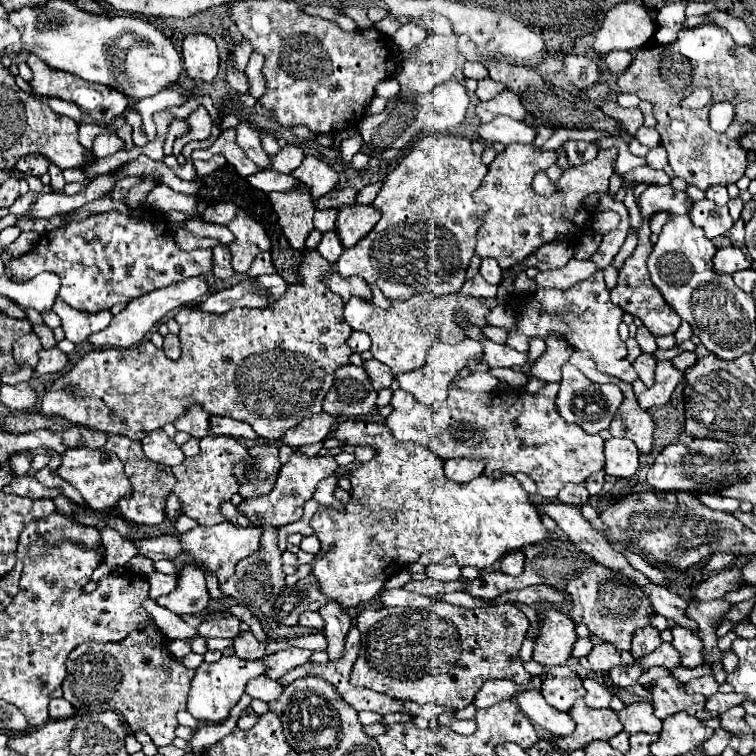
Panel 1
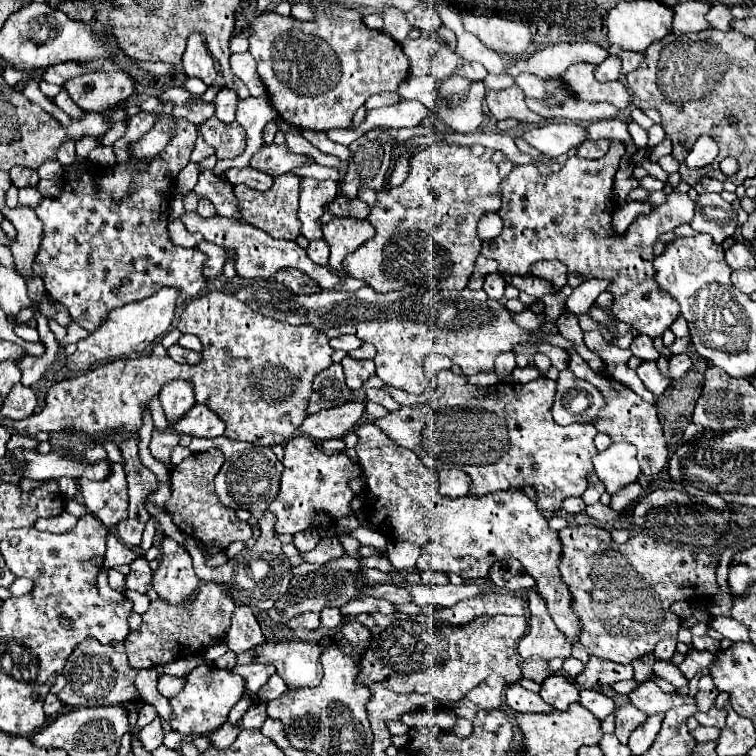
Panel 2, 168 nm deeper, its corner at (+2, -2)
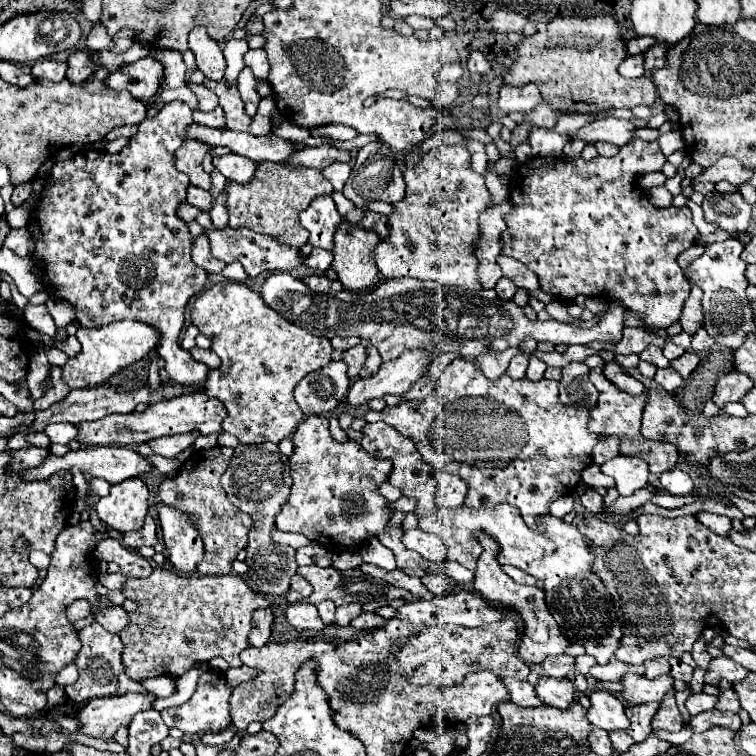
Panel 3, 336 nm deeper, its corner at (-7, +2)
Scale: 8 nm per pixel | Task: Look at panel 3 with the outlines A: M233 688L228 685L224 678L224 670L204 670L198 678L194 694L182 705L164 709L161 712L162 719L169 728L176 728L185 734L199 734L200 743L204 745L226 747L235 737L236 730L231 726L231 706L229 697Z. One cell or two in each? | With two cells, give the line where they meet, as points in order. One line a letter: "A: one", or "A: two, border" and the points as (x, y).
A: two, border (231, 727), (217, 731), (208, 731), (200, 735)

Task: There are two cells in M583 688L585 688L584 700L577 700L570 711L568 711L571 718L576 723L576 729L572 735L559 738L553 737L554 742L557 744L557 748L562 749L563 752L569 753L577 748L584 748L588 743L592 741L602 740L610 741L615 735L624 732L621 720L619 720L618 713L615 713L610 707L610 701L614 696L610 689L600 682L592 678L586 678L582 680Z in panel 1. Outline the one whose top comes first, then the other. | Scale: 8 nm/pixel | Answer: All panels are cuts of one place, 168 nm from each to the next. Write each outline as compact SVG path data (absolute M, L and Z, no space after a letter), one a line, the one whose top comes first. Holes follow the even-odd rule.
M586 678L582 680L582 685L586 692L584 695L586 705L595 709L610 707L609 703L614 695L605 684Z
M577 700L568 713L576 723L575 731L567 737L553 737L557 748L563 752L584 748L592 741L610 741L615 735L624 732L618 713L611 707L595 709L586 705L585 700Z

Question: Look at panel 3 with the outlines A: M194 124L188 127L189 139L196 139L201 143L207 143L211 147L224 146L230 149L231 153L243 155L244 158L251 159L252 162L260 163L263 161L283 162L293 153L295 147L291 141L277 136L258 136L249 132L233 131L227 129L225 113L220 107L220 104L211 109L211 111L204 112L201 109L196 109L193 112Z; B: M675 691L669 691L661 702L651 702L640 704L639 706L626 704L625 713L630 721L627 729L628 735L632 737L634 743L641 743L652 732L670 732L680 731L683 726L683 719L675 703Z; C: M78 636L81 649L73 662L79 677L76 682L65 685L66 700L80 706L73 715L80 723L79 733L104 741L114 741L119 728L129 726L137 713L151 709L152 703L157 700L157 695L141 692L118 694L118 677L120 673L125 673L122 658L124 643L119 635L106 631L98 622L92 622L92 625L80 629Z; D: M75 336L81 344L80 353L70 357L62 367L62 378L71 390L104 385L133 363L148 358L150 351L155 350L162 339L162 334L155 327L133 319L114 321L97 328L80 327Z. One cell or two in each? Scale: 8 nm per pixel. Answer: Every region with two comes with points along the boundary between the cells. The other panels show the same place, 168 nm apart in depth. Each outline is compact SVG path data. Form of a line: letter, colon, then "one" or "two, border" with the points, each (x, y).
A: two, border (195, 123), (211, 126), (226, 128)
B: two, border (659, 702), (658, 708), (650, 721), (653, 731)
C: two, border (118, 694), (94, 697), (80, 706)
D: one

